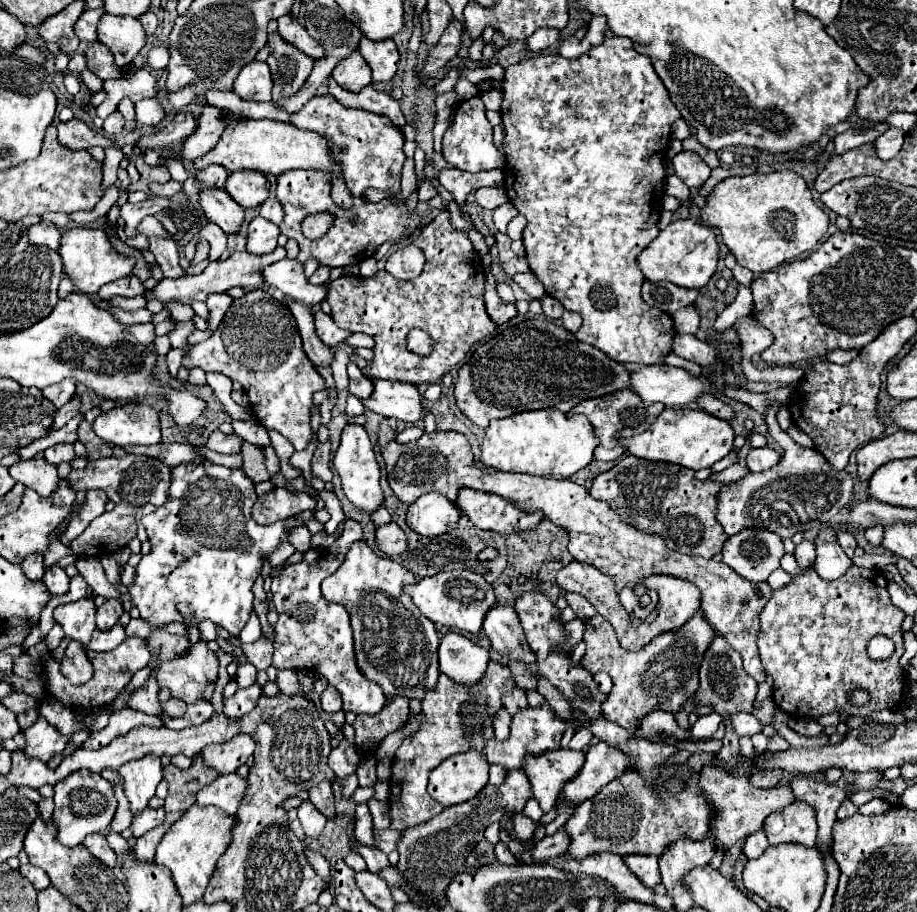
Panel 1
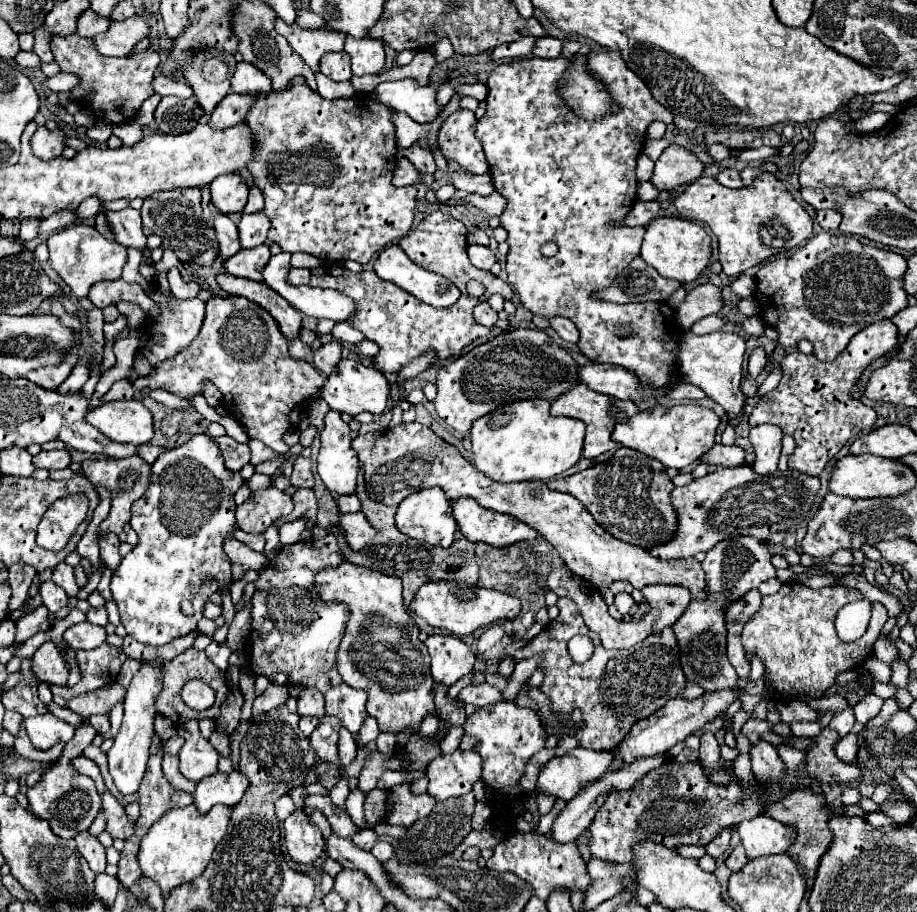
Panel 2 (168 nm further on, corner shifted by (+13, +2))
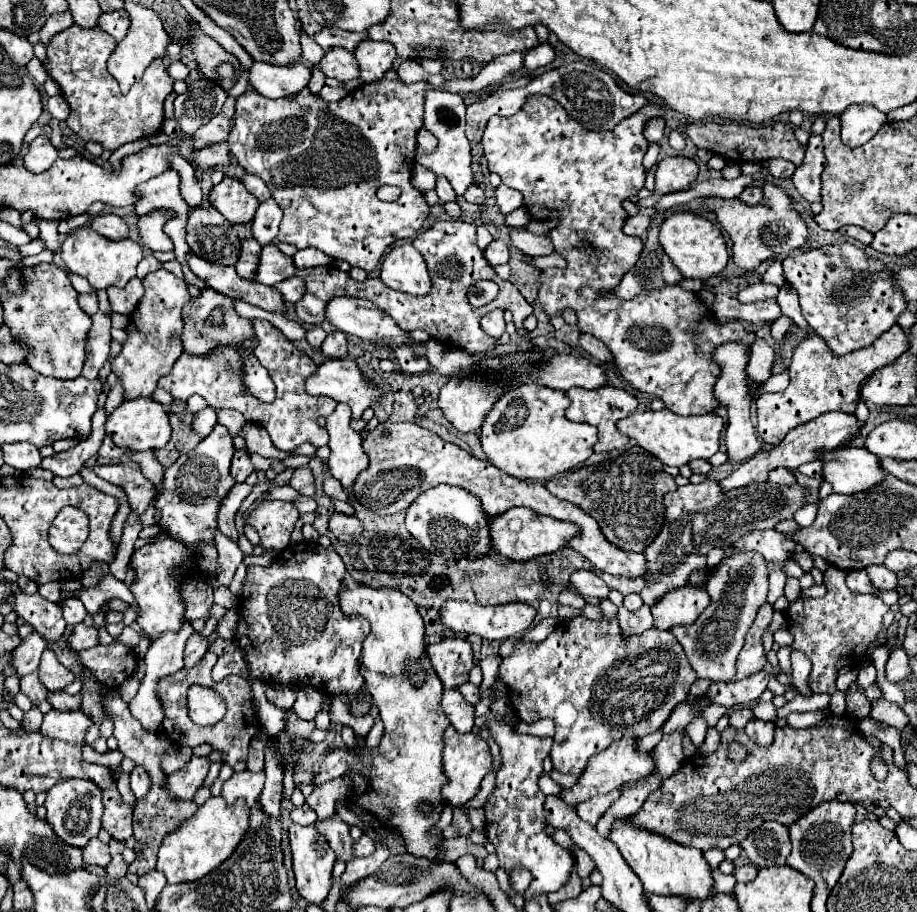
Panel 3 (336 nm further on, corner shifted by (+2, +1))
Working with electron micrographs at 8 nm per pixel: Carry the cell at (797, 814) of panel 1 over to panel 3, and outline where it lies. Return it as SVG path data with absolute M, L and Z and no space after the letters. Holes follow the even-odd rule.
M767 821L755 831L751 831L751 835L747 835L741 847L747 853L749 861L757 867L785 865L785 859L791 853L789 831L781 823Z

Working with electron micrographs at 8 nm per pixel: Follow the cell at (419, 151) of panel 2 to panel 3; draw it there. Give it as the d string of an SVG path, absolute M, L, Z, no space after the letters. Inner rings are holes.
M421 129L417 135L417 157L433 153L435 147L437 147L437 139L427 129Z

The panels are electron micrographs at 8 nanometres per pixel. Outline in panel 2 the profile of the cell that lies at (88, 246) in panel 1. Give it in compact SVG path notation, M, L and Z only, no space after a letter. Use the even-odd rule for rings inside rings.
M72 224L68 228L54 232L46 244L50 248L52 268L58 272L58 276L62 276L62 280L68 284L76 298L88 296L88 290L96 282L118 280L122 274L122 266L126 264L126 248L104 238L94 226Z

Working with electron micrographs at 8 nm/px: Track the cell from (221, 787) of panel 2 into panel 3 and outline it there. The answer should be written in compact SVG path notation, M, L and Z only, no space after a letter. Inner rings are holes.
M251 771L233 773L233 777L223 783L221 795L227 803L235 803L239 797L243 797L247 801L247 805L253 807L261 795L263 783L265 783L263 773L251 773Z

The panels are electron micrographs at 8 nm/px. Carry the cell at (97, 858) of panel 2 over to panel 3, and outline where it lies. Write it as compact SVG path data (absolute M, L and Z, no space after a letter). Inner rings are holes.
M97 837L91 839L91 843L87 843L87 847L83 849L83 859L87 865L99 865L99 867L107 867L111 861L111 853L109 853L109 845L101 843Z

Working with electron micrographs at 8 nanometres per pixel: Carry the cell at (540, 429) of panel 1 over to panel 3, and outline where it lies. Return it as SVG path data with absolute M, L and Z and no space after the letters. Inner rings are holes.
M521 385L511 389L495 407L487 413L487 419L481 427L481 445L487 459L503 473L525 479L525 481L549 481L551 477L559 477L579 465L593 455L593 445L597 443L597 427L589 423L575 423L565 417L565 409L569 407L569 399L563 391L555 391L551 387L539 385Z

